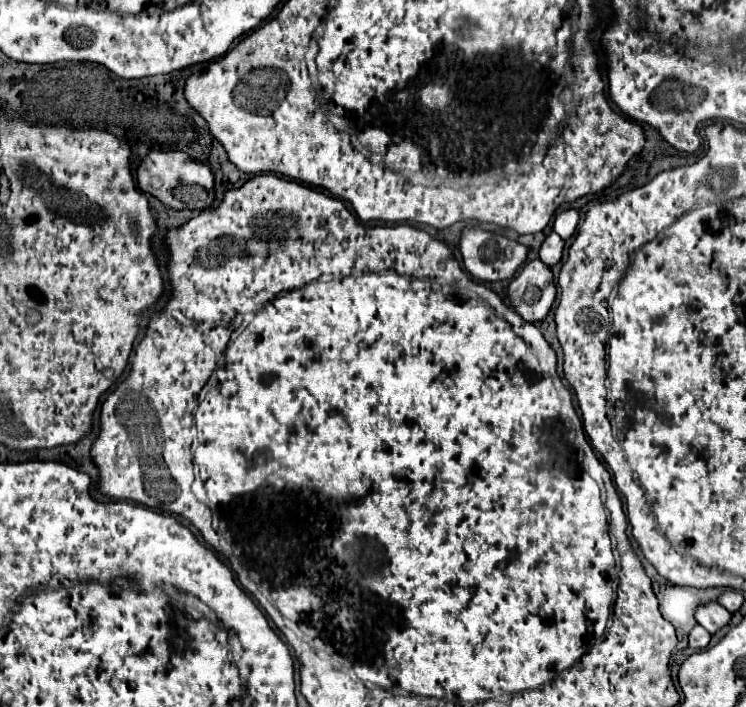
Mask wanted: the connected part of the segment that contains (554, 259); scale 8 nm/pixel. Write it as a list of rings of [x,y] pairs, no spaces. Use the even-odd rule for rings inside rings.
[[[550,232],[540,246],[540,260],[548,266],[554,266],[560,262],[562,250],[564,250],[564,240],[556,232]]]

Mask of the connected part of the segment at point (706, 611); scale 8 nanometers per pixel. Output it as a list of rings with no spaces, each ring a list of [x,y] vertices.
[[[708,602],[708,604],[702,604],[696,608],[694,612],[694,618],[700,626],[704,626],[710,634],[714,634],[716,630],[720,630],[722,626],[728,624],[730,620],[730,612],[720,606],[718,602]]]

